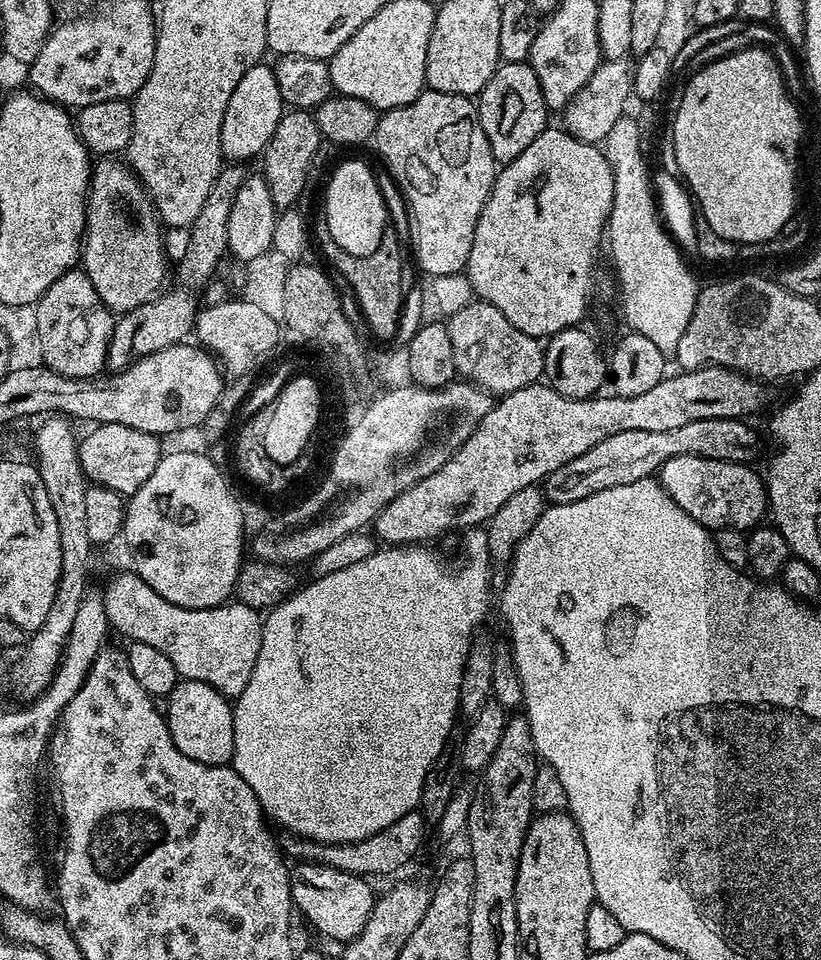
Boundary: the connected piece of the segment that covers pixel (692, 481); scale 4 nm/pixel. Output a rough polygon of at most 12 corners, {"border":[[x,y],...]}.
{"border":[[670,458],[662,487],[703,528],[751,530],[768,489],[744,462]]}

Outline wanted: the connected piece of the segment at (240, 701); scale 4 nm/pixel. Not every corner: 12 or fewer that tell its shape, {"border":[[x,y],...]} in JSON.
{"border":[[388,546],[267,613],[230,766],[284,830],[419,805],[488,608]]}

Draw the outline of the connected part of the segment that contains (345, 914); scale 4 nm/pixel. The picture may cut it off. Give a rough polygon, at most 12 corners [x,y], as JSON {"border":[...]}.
{"border":[[312,861],[291,871],[295,909],[347,942],[376,905],[367,879]]}

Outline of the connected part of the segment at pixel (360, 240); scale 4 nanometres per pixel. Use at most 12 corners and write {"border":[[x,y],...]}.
{"border":[[364,160],[331,169],[327,239],[381,251],[389,201]]}

